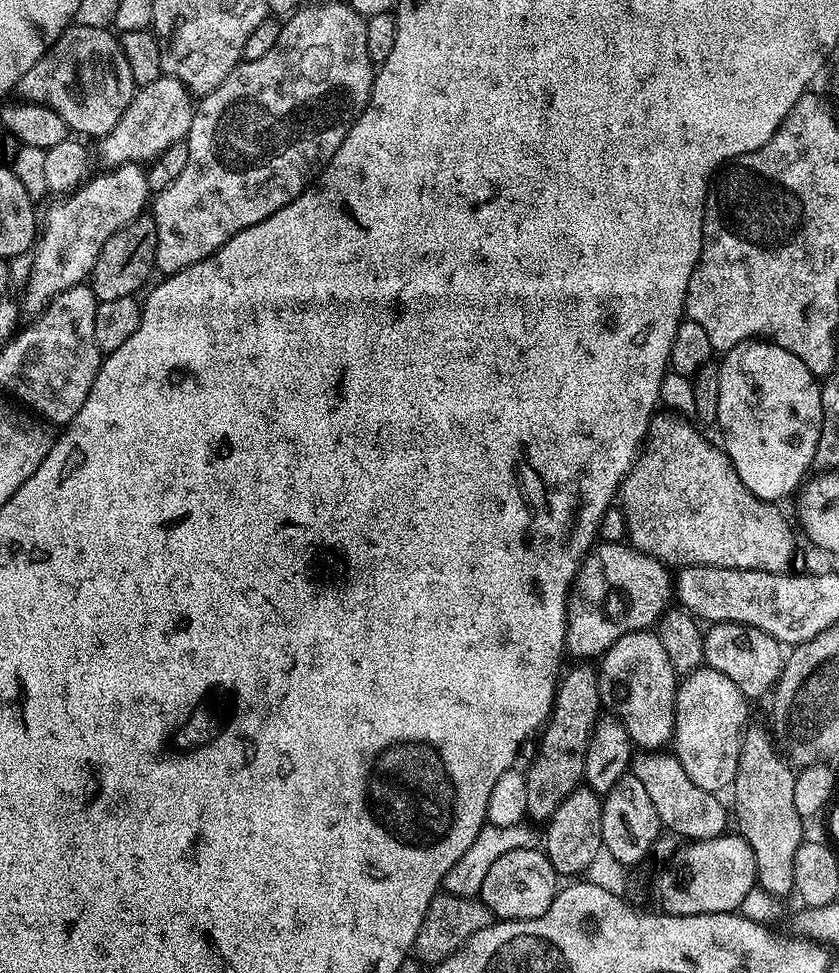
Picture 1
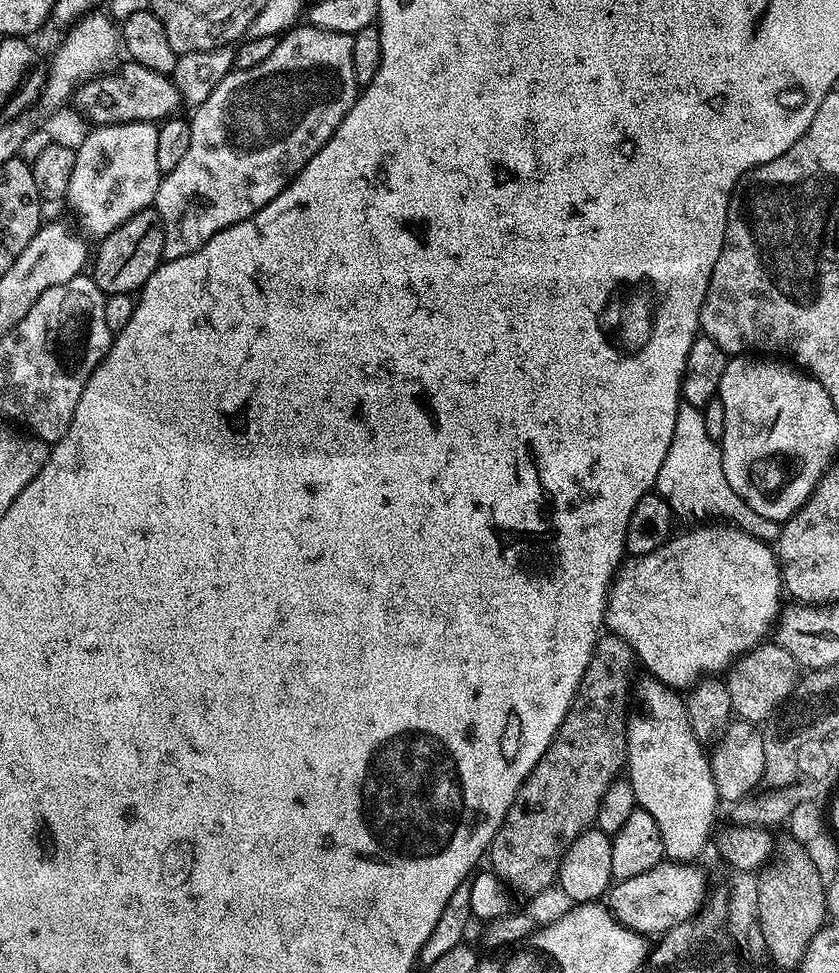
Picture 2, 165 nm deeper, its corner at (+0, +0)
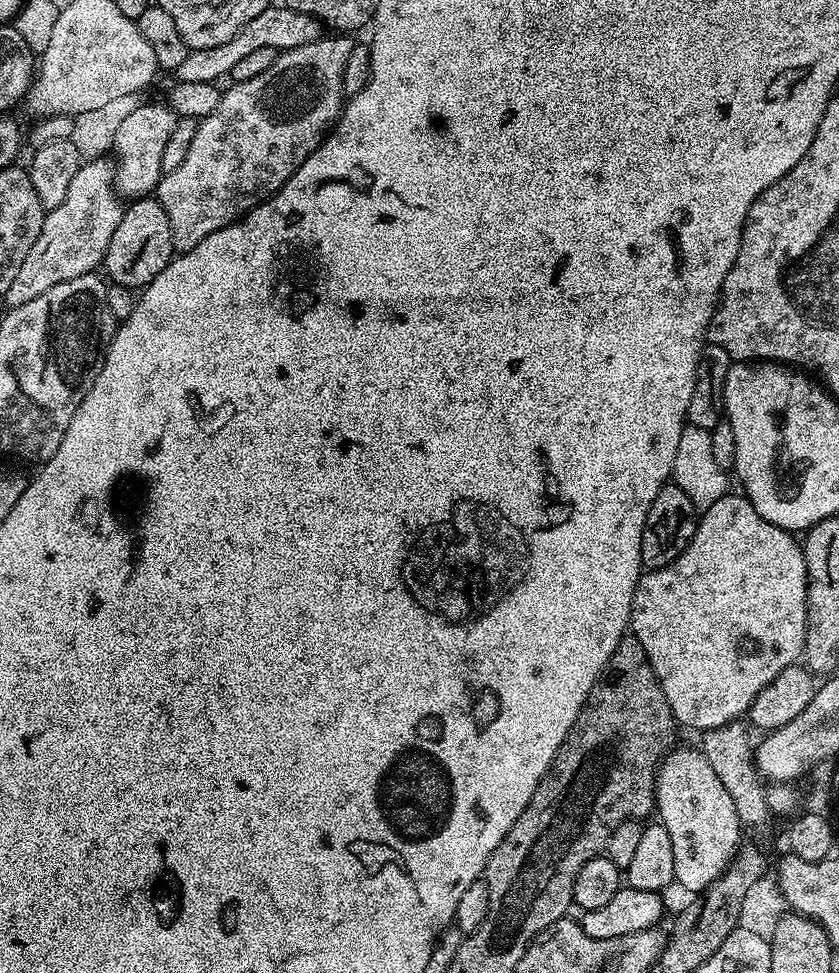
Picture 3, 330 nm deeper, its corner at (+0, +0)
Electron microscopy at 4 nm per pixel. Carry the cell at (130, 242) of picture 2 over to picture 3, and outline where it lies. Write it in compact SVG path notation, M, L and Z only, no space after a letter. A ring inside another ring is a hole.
M136 198L129 204L132 205L124 208L118 230L114 230L114 235L110 237L110 246L106 246L102 268L103 271L108 271L107 279L111 283L133 290L143 290L172 261L172 231L166 218L166 210L162 210L159 200Z

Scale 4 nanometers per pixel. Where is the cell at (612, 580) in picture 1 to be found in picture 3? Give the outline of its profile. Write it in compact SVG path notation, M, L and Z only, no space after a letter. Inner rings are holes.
M727 494L705 509L684 553L673 564L641 575L634 590L630 632L646 650L677 725L707 730L741 719L765 686L801 659L807 585L801 541L787 528L766 522L743 494Z

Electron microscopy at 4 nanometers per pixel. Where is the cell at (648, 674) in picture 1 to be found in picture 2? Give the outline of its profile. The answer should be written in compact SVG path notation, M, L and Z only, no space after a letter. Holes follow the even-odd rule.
M644 674L641 677L641 680L639 677L634 684L634 711L627 717L626 778L632 783L639 811L650 814L650 818L654 818L654 822L658 822L665 857L670 860L692 862L697 859L695 856L707 844L709 847L710 835L714 830L712 822L716 818L718 797L714 786L712 761L706 755L705 745L694 734L692 723L688 717L685 697L677 689L666 686L661 680L654 679L653 676Z

